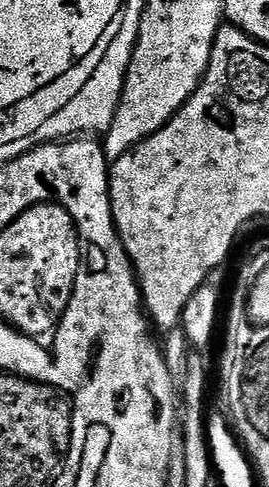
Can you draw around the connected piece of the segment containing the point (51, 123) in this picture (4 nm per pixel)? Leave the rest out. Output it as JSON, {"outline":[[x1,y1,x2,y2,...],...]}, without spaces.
{"outline":[[133,32,127,37,118,37,118,45,106,45,103,52,106,57,98,64,94,64,94,69,86,77,86,81,78,87,73,95,62,108,57,110,52,119,48,119,46,129,55,129,66,139,75,135,99,135,105,134,114,122,114,113,118,110,118,103,122,96,122,83,126,79,126,69,130,66,130,55,134,52,134,42,136,40]]}

